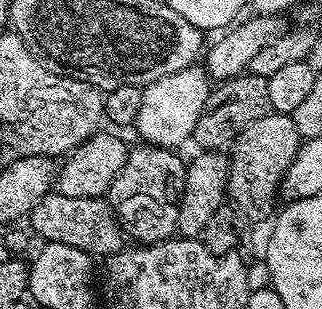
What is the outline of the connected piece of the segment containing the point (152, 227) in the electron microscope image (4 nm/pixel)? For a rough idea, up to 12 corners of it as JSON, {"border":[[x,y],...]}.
{"border":[[137,143],[107,200],[130,238],[177,233],[186,158]]}

